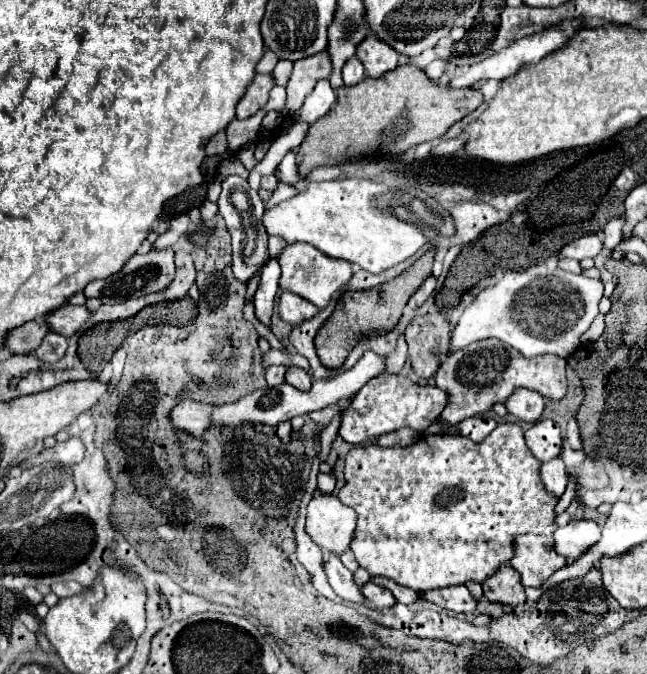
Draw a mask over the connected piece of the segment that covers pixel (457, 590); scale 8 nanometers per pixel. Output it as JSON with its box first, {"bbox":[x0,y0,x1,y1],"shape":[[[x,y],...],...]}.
{"bbox":[420,586,476,614],"shape":[[[450,586],[450,588],[436,588],[436,590],[428,590],[424,594],[420,594],[424,600],[442,606],[450,612],[456,614],[466,614],[472,612],[476,606],[476,600],[470,596],[466,586]]]}

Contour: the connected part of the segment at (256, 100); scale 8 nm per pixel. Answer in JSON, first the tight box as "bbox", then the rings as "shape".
{"bbox":[236,74,272,120],"shape":[[[256,74],[254,76],[254,82],[248,86],[244,98],[238,102],[238,108],[236,108],[236,118],[238,120],[246,120],[250,116],[254,116],[266,102],[268,102],[268,92],[272,90],[272,76],[266,74],[266,76],[260,76]]]}

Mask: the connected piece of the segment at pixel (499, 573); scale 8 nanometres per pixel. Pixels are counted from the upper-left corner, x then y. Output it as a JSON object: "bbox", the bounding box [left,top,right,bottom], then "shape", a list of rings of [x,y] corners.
{"bbox":[482,564,526,606],"shape":[[[502,564],[488,580],[484,580],[482,590],[484,596],[492,602],[518,606],[526,600],[524,586],[520,584],[520,574],[510,564]]]}

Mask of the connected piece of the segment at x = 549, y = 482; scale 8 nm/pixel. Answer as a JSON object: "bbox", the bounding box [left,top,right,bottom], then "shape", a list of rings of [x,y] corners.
{"bbox":[540,454,568,496],"shape":[[[562,454],[556,456],[550,462],[544,462],[540,476],[542,476],[544,486],[548,488],[548,492],[556,492],[556,496],[562,496],[564,494],[564,488],[566,488],[566,482],[568,482]]]}

